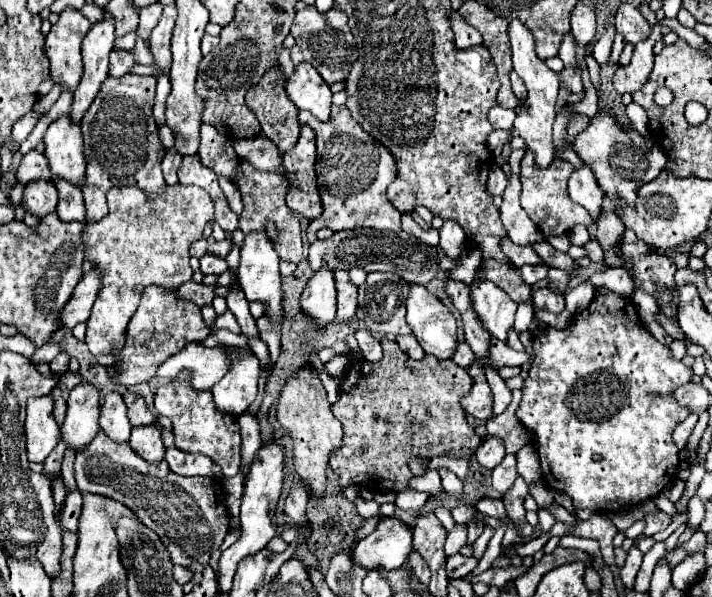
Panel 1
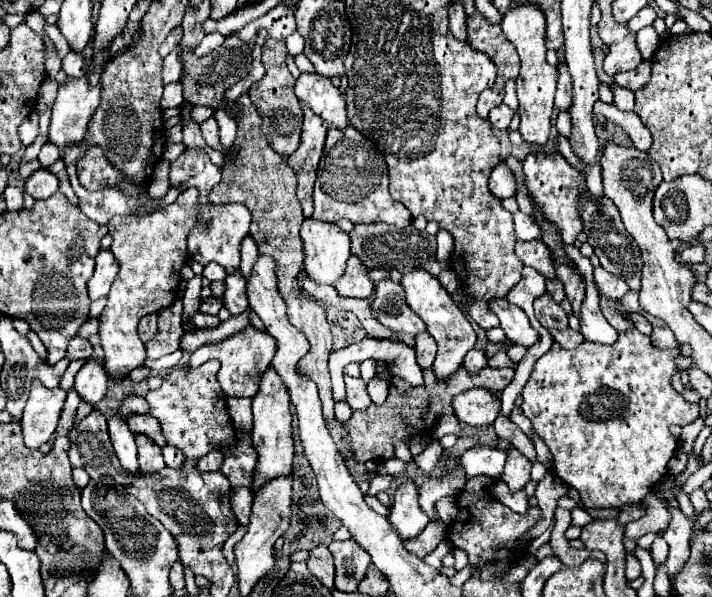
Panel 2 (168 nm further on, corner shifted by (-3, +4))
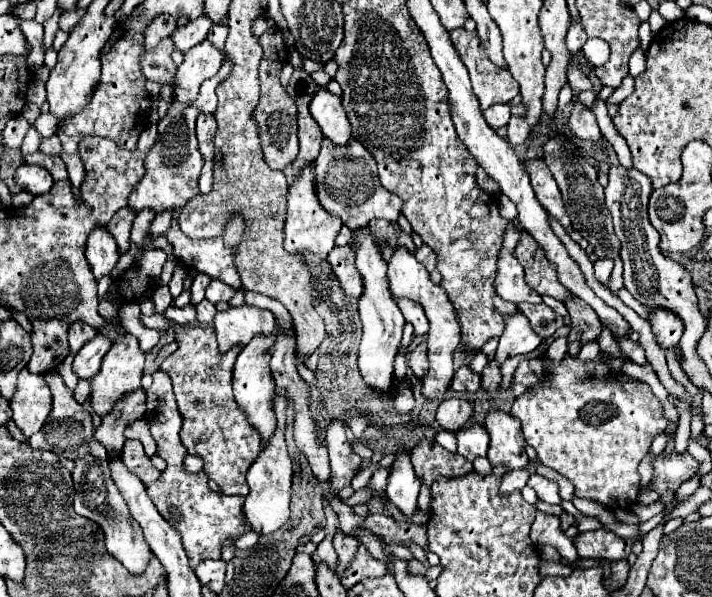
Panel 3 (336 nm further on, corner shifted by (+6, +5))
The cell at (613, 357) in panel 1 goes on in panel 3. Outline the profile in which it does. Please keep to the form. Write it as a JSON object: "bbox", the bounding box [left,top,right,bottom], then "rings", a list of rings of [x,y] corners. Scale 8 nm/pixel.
{"bbox":[511,354,669,510],"rings":[[[567,354],[561,362],[553,362],[543,356],[543,382],[545,386],[535,386],[523,396],[515,398],[511,406],[511,416],[521,420],[523,436],[529,446],[535,448],[541,464],[557,470],[561,476],[573,482],[577,498],[595,500],[609,510],[627,508],[639,496],[641,476],[637,472],[639,462],[651,450],[653,438],[669,428],[669,420],[663,416],[663,404],[653,396],[647,384],[639,380],[621,382],[619,370],[607,364],[609,356],[601,354],[597,360],[581,360],[579,356]]]}

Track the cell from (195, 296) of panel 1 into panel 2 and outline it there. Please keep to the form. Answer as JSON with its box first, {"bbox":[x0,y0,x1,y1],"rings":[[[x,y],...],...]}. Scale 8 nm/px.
{"bbox":[200,297,222,315],"rings":[[[208,297],[200,303],[200,311],[208,313],[208,315],[218,315],[220,309],[222,309],[222,303],[220,303],[220,299],[214,299],[214,297]]]}

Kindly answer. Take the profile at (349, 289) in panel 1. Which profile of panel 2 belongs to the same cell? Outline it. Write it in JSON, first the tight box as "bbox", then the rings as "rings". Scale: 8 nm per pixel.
{"bbox":[334,255,374,299],"rings":[[[354,255],[348,259],[348,267],[334,287],[342,297],[368,299],[374,293],[374,283],[368,277],[368,269]]]}

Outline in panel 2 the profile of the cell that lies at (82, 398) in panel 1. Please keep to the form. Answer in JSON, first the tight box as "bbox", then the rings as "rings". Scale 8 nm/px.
{"bbox":[74,357,108,405],"rings":[[[92,357],[78,371],[74,389],[80,393],[82,401],[86,401],[90,405],[96,405],[106,395],[106,383],[108,383],[108,375],[104,371],[102,359]]]}

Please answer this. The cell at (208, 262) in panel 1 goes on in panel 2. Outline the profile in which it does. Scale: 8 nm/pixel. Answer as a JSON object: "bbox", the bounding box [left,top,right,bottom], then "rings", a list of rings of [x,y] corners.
{"bbox":[204,263,226,281],"rings":[[[210,263],[204,267],[204,277],[210,281],[224,281],[226,279],[226,271],[218,265],[218,263]]]}

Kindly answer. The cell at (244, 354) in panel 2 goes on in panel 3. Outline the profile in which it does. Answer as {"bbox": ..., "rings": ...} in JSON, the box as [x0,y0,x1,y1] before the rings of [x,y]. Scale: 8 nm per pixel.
{"bbox":[215,306,275,354],"rings":[[[239,306],[229,308],[227,312],[215,314],[215,332],[219,350],[225,354],[233,346],[245,348],[255,336],[269,336],[275,332],[275,318],[269,310]]]}

